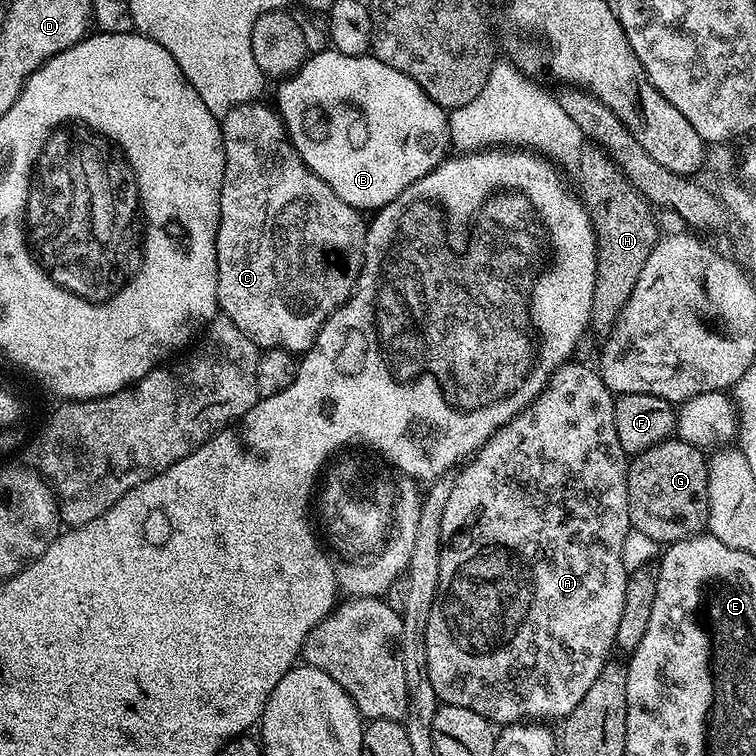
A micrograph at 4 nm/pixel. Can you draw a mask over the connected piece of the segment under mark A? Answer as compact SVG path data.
M569 362L560 368L560 371L552 377L551 383L541 392L529 408L524 409L515 416L506 426L499 428L491 439L487 441L476 453L475 457L459 469L460 477L451 481L450 499L446 502L446 511L442 514L442 550L440 551L440 569L438 570L438 594L434 598L434 610L430 610L430 623L426 625L426 662L428 663L428 677L430 686L434 686L434 694L437 701L454 706L466 706L466 710L474 710L474 714L482 714L482 718L491 720L496 726L523 725L525 722L552 722L548 720L563 721L565 716L582 702L586 690L594 678L604 668L608 656L614 652L616 635L618 634L618 622L622 619L622 601L626 598L626 582L628 571L622 562L622 545L626 543L626 534L632 528L630 522L630 510L628 509L628 466L630 457L622 450L622 442L618 442L618 430L614 426L614 410L616 409L616 396L606 386L606 382L600 377L595 367L587 368L584 364Z

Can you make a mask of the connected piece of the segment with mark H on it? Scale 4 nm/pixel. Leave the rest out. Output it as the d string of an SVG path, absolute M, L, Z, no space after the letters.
M585 142L581 150L578 179L578 194L592 218L598 241L590 328L593 333L612 334L628 299L634 294L638 274L642 274L642 266L646 266L650 250L654 250L654 246L660 241L662 229L656 225L657 213L653 205L624 176L623 169L612 160L607 149L593 142Z

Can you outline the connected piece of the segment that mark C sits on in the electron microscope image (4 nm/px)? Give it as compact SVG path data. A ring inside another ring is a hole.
M264 102L243 104L230 110L230 114L226 114L222 118L220 125L224 143L224 177L222 178L222 198L220 199L220 221L216 227L219 311L226 318L230 318L230 322L234 322L234 326L238 326L238 330L242 330L242 334L246 334L246 338L253 340L257 348L261 350L285 348L287 352L303 354L318 338L318 330L322 330L322 326L328 321L330 314L334 314L334 310L338 310L350 298L358 274L362 270L364 243L368 230L365 217L360 217L363 215L357 209L342 202L342 198L338 198L338 194L334 194L334 190L330 190L330 186L326 186L326 182L322 182L322 178L318 178L318 174L314 174L308 169L306 162L302 162L298 150L288 138L288 131L284 128L279 115L269 105L268 108Z

